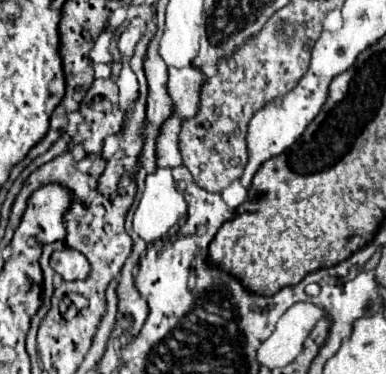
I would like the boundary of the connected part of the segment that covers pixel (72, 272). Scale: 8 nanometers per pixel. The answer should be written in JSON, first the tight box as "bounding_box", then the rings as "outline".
{"bounding_box":[50,248,90,280],"outline":[[[64,248],[54,252],[50,258],[50,266],[64,278],[64,280],[86,280],[90,274],[90,264],[78,250]]]}

